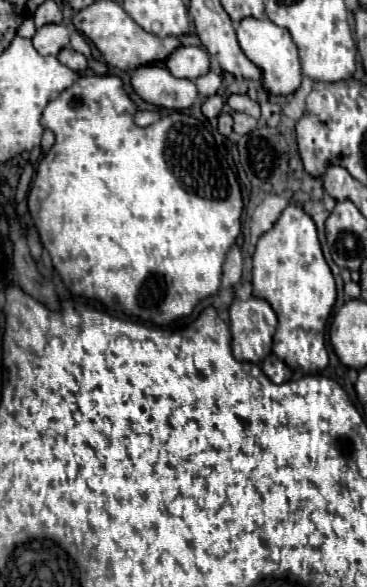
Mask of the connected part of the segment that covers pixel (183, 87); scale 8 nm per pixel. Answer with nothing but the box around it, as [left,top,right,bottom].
[131,64,197,110]

